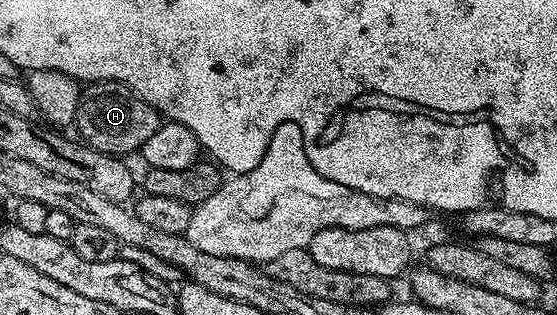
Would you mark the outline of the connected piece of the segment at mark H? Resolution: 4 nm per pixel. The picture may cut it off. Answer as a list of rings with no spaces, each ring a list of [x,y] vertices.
[[[90,82],[81,91],[76,133],[80,141],[93,150],[118,156],[136,155],[148,138],[155,133],[155,128],[162,124],[162,115],[147,100],[143,100],[130,87],[121,82]]]

